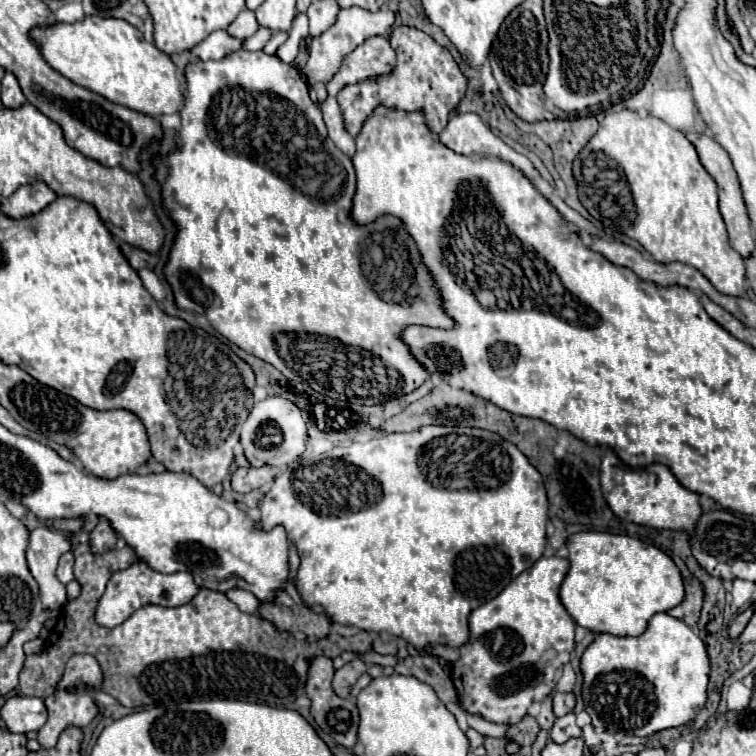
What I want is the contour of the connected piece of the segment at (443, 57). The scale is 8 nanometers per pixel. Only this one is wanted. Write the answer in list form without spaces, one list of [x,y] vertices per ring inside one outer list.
[[[396,27],[390,37],[390,45],[398,55],[394,73],[390,73],[388,77],[380,77],[378,81],[348,85],[336,95],[344,113],[344,123],[348,133],[352,137],[358,137],[362,131],[362,125],[370,119],[374,109],[388,107],[388,109],[400,109],[406,113],[416,113],[416,111],[424,113],[424,121],[428,129],[438,135],[446,127],[448,115],[462,101],[468,79],[462,75],[452,55],[444,47],[440,47],[430,35],[418,29]]]

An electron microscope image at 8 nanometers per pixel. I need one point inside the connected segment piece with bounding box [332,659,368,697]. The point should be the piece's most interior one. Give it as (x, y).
(344, 680)

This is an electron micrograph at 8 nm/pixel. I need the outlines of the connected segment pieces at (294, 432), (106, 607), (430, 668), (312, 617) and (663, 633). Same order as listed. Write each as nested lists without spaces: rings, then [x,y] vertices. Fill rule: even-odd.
[[[266,397],[266,399],[258,401],[254,405],[254,409],[250,411],[250,415],[248,415],[248,419],[246,419],[246,423],[244,423],[242,431],[240,431],[240,443],[244,447],[244,455],[246,455],[248,463],[252,467],[262,467],[262,465],[276,465],[276,467],[280,467],[280,465],[290,463],[292,459],[300,457],[304,453],[306,439],[308,439],[308,429],[306,429],[306,421],[302,417],[302,411],[300,411],[300,407],[296,403],[292,403],[286,397]],[[266,421],[276,423],[276,427],[282,431],[282,443],[274,445],[270,449],[258,447],[258,443],[256,443],[256,431]]]
[[[136,561],[128,569],[116,571],[112,575],[112,579],[108,581],[106,593],[102,595],[98,611],[96,611],[96,623],[112,629],[112,627],[124,623],[136,609],[140,609],[144,605],[178,607],[178,605],[190,603],[196,597],[198,591],[200,591],[200,587],[194,583],[194,579],[192,579],[192,575],[188,571],[186,573],[164,575],[164,573],[158,573],[152,567],[148,567],[148,563]]]
[[[408,655],[406,659],[398,661],[394,671],[400,675],[412,675],[412,677],[420,679],[422,683],[430,685],[442,703],[446,703],[446,705],[458,703],[458,693],[456,693],[452,679],[444,673],[444,669],[440,667],[440,663],[434,657]]]
[[[292,585],[288,587],[288,591],[280,591],[280,595],[276,597],[276,603],[260,605],[260,613],[264,619],[272,621],[276,627],[284,631],[302,631],[318,639],[324,639],[326,635],[330,635],[328,617],[314,613],[302,601],[300,593]]]
[[[656,613],[640,637],[596,635],[594,643],[584,651],[580,667],[584,673],[584,707],[592,717],[596,731],[606,729],[610,733],[648,737],[662,729],[672,729],[694,721],[708,699],[710,657],[706,645],[686,623],[672,619],[668,613]]]

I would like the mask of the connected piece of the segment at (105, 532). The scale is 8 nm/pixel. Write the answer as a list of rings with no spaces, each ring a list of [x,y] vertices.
[[[100,519],[100,523],[96,525],[96,529],[90,533],[90,543],[92,543],[92,551],[96,553],[104,553],[108,549],[112,549],[118,541],[118,535],[114,531],[114,527],[110,525],[110,521]]]

